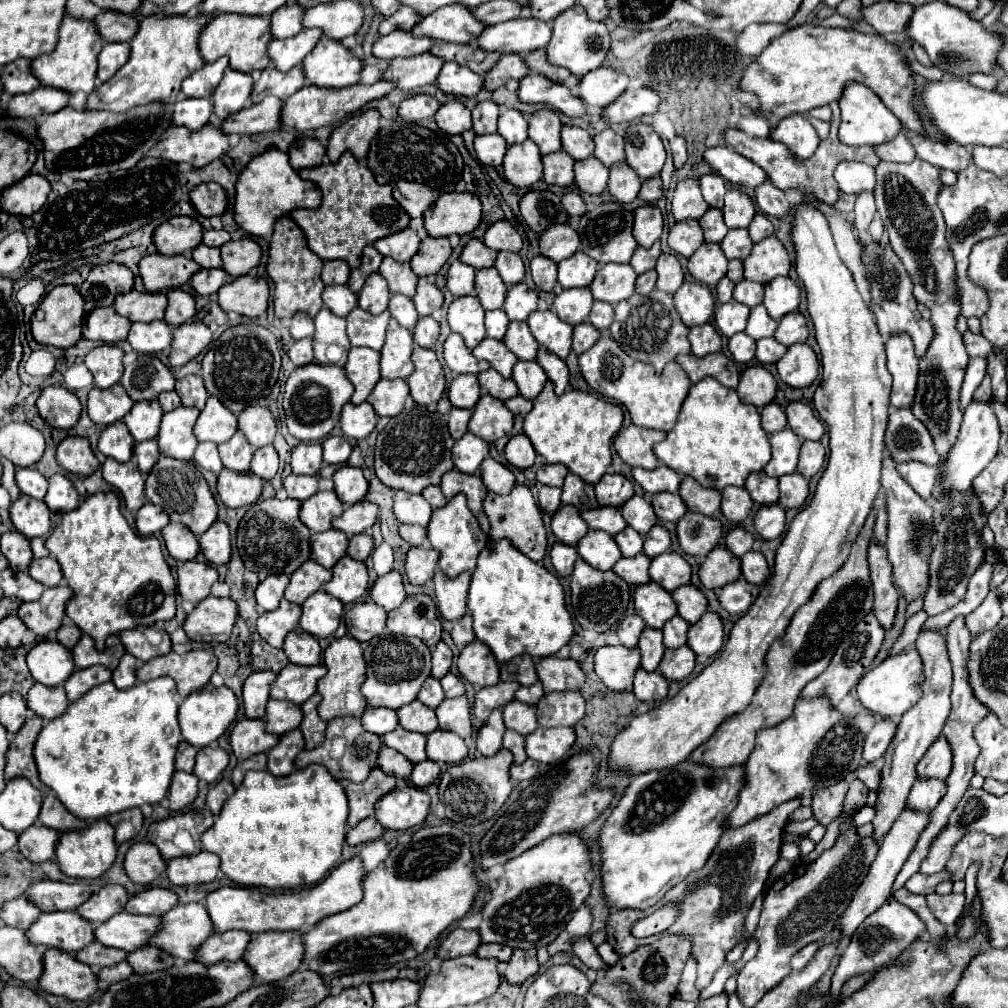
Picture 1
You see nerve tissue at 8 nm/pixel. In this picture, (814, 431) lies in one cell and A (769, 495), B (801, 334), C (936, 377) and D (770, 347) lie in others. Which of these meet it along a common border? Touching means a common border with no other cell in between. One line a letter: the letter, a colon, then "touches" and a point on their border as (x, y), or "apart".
A: apart
B: apart
C: apart
D: apart

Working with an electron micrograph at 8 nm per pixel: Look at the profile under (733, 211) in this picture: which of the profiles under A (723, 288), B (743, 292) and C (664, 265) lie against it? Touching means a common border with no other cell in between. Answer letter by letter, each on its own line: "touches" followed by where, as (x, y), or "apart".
A: apart
B: apart
C: apart

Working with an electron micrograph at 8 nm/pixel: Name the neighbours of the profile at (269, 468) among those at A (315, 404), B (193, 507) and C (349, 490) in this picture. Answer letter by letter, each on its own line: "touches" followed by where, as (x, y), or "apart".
A: apart
B: apart
C: apart

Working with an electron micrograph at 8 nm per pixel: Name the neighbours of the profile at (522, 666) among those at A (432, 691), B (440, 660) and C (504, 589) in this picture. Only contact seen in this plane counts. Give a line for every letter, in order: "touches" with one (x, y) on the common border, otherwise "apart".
A: apart
B: apart
C: touches (518, 655)

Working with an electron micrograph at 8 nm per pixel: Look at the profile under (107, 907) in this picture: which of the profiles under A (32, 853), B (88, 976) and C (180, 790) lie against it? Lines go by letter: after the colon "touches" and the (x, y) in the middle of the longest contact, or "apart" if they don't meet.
A: apart
B: apart
C: apart

